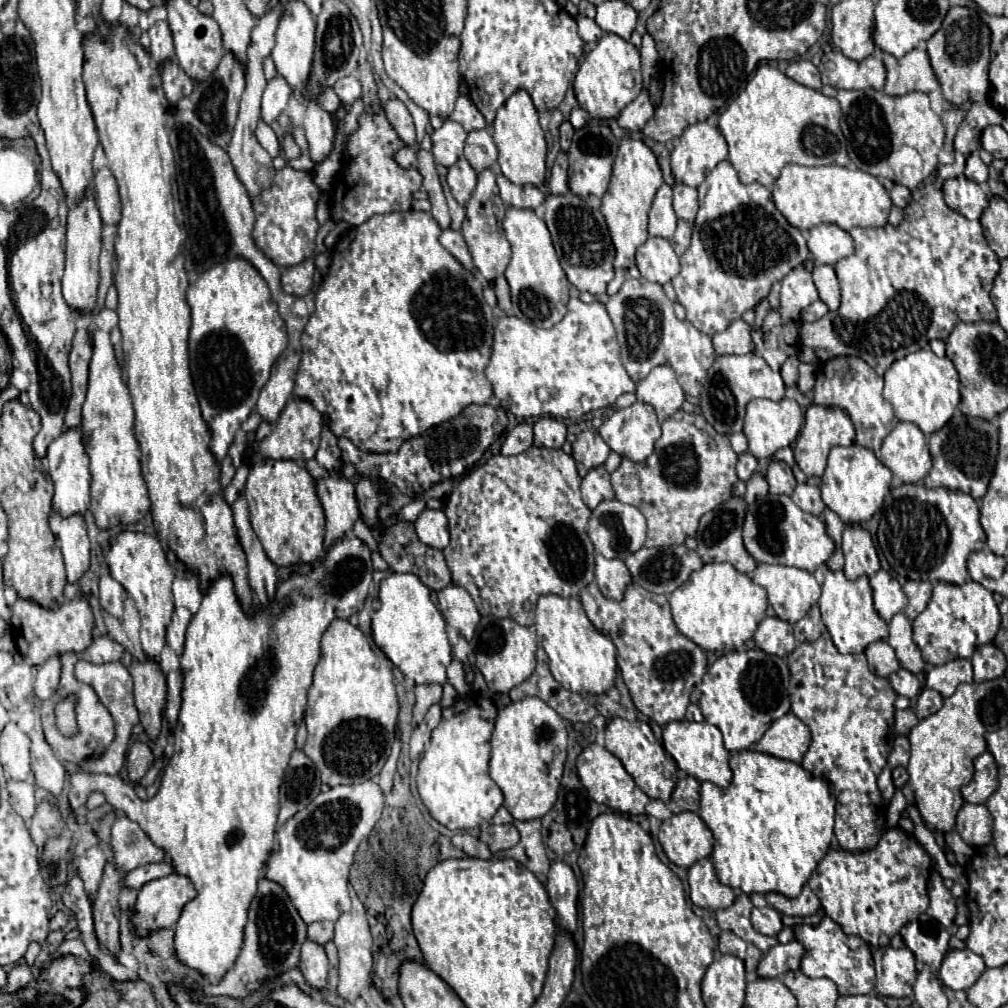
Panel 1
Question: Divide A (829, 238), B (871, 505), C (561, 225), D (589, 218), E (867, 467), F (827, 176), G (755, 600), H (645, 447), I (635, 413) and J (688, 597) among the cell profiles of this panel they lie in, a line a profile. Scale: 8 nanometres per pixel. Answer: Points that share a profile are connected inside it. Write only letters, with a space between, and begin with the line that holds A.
A
B E
C D
F
G J
H I

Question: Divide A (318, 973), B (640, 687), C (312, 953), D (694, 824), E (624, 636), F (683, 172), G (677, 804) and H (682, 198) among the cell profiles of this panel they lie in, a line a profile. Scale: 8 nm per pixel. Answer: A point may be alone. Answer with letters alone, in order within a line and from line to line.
A C
B E
D
F
G
H

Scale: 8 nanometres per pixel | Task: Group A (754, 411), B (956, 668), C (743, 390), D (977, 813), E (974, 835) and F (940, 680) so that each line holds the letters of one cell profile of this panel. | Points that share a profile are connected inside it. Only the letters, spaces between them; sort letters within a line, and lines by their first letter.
A
B F
C
D E

